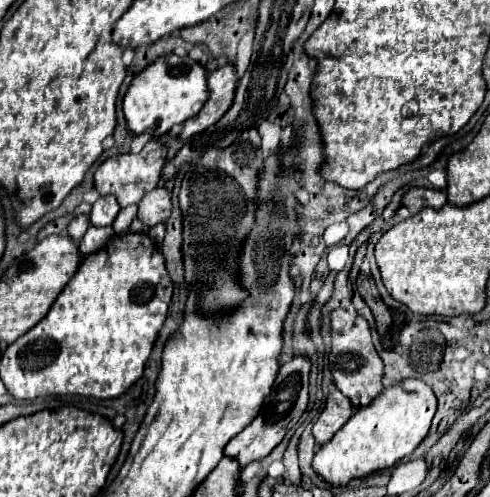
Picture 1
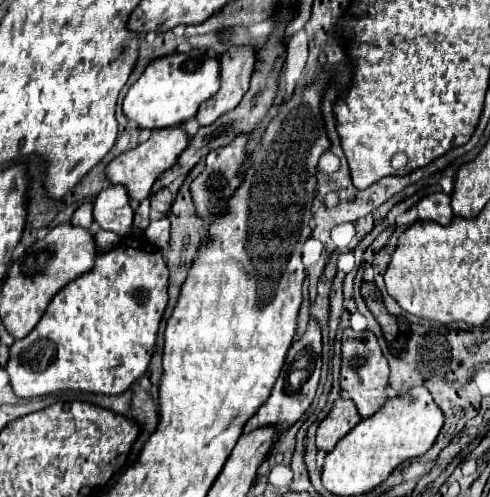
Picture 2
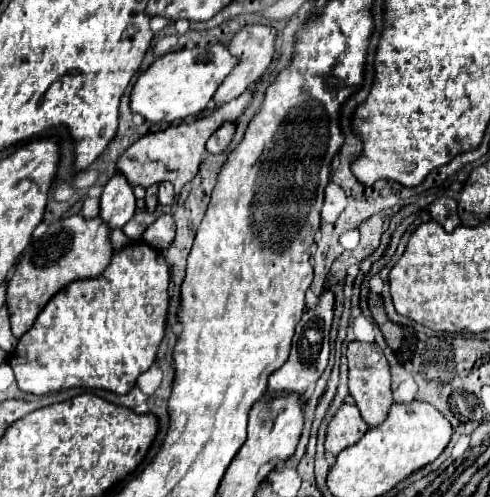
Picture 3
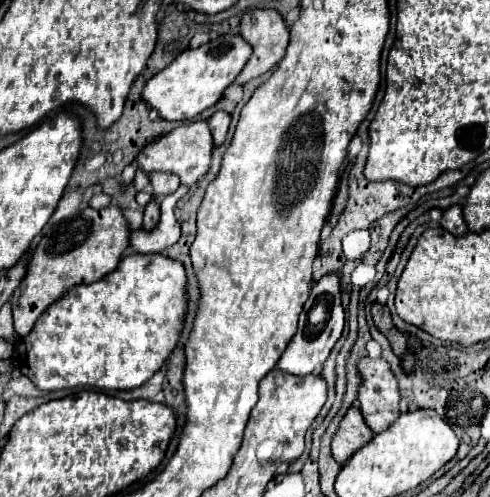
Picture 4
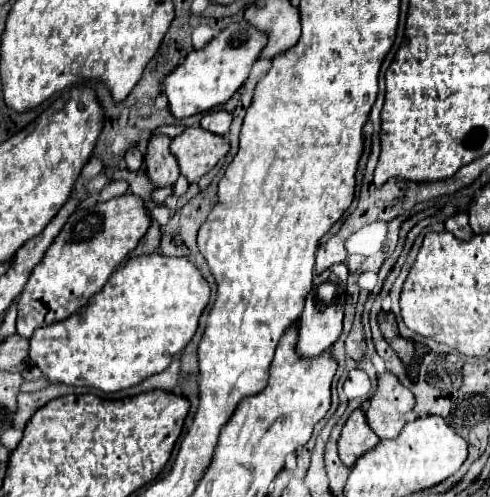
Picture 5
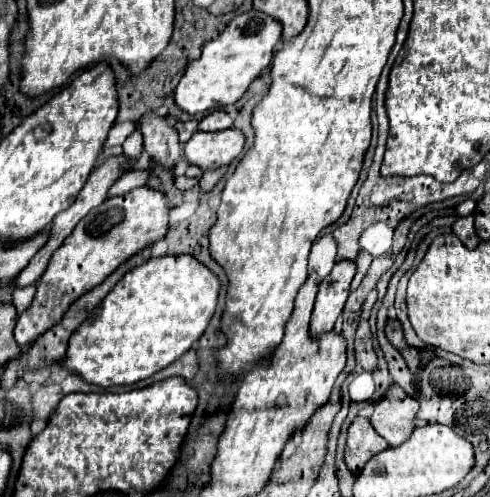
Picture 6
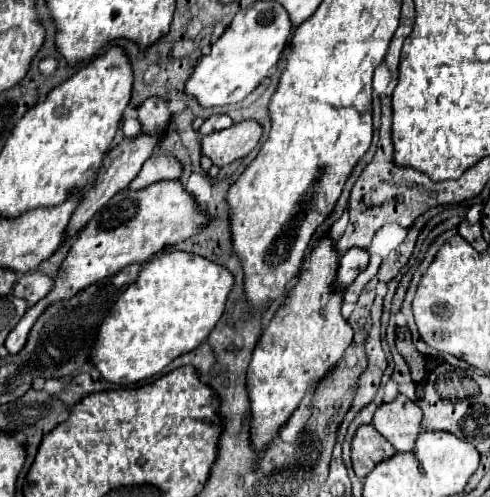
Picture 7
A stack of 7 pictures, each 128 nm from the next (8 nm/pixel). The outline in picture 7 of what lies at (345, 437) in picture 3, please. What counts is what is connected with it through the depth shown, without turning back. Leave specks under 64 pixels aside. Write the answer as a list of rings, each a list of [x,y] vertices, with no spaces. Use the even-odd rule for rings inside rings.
[[[368,424],[358,428],[352,440],[352,468],[360,480],[368,476],[368,472],[372,472],[372,468],[380,464],[380,460],[392,458],[394,454],[396,450],[392,448],[392,444],[384,436],[380,436],[374,426]]]

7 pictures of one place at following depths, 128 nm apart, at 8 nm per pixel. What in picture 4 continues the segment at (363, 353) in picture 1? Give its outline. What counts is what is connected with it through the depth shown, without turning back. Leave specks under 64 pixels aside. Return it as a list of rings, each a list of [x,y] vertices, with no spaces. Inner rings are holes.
[[[362,358],[358,370],[362,376],[362,386],[358,390],[362,416],[372,432],[384,432],[400,414],[398,382],[384,358]]]

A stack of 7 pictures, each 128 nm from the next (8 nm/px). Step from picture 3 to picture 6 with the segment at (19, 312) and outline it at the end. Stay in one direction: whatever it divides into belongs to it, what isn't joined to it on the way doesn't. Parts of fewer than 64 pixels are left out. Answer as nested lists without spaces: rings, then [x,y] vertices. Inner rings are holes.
[[[142,186],[124,196],[104,200],[100,208],[94,208],[84,220],[80,220],[74,232],[52,254],[46,272],[38,280],[34,302],[26,312],[20,314],[16,322],[14,328],[16,342],[22,348],[28,346],[28,342],[32,342],[36,336],[54,326],[76,298],[80,298],[84,292],[104,282],[104,278],[108,278],[130,256],[162,240],[168,228],[170,228],[170,206],[168,198],[160,190]]]

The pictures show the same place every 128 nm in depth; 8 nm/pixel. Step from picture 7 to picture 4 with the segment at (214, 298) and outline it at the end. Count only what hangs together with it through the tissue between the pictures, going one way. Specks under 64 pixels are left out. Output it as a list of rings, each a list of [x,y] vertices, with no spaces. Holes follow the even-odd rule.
[[[130,254],[102,280],[72,288],[64,298],[44,312],[28,338],[16,344],[14,368],[28,376],[38,390],[62,390],[94,386],[100,390],[132,390],[152,378],[176,348],[188,314],[188,276],[182,262],[162,254]]]

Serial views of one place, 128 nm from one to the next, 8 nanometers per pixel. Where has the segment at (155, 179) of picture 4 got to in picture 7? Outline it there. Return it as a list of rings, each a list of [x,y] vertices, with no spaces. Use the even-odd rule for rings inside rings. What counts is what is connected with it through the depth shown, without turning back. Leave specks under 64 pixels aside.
[[[152,96],[148,98],[140,108],[138,108],[138,120],[142,122],[142,130],[144,132],[152,132],[154,134],[162,134],[166,132],[168,124],[170,124],[170,108],[168,102]]]

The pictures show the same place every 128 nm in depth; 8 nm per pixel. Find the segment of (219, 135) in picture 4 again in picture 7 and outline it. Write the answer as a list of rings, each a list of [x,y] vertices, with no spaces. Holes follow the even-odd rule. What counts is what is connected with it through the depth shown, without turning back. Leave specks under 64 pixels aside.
[[[210,116],[210,118],[200,126],[200,134],[202,134],[202,136],[208,136],[208,134],[212,134],[212,132],[216,132],[216,130],[224,130],[224,128],[228,128],[228,126],[232,126],[232,118],[230,118],[230,116]]]

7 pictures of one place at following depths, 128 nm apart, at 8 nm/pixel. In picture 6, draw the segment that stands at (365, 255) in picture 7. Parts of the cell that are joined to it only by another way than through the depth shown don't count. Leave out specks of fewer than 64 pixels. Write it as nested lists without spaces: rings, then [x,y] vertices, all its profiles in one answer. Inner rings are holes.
[[[342,260],[320,282],[320,290],[316,296],[312,322],[310,322],[312,336],[330,332],[334,328],[334,322],[350,294],[350,282],[354,274],[356,274],[356,264],[352,260]]]

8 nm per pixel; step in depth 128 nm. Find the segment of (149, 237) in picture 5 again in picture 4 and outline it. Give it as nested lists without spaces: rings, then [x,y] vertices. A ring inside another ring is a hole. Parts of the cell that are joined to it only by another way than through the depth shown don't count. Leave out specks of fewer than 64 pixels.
[[[152,200],[152,202],[146,206],[146,210],[144,210],[144,224],[142,224],[142,230],[150,232],[152,228],[156,228],[158,218],[160,218],[160,206],[158,206],[156,200]]]

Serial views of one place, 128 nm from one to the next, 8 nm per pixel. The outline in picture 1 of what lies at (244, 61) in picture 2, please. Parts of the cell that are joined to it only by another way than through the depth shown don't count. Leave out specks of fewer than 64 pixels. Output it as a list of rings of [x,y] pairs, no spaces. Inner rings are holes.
[[[228,62],[220,68],[216,68],[208,76],[208,90],[210,90],[208,102],[204,104],[204,108],[196,116],[192,116],[192,120],[188,120],[184,124],[180,138],[186,140],[192,134],[204,132],[212,124],[216,124],[228,112],[228,108],[232,106],[236,86],[238,86],[238,78],[236,78],[236,66],[234,64]]]

